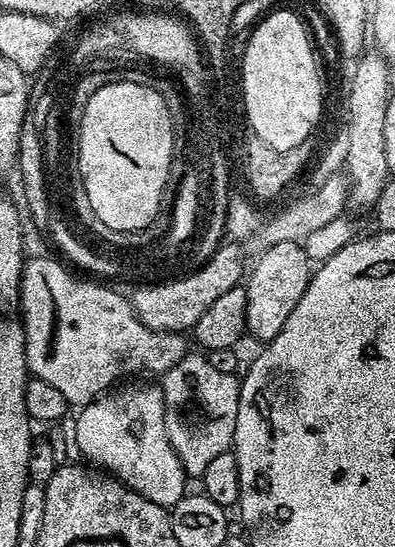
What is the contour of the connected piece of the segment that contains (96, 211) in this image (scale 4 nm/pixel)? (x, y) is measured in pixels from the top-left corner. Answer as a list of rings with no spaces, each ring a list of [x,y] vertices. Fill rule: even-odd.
[[[114,81],[104,85],[103,89],[99,89],[97,93],[89,101],[87,101],[86,111],[83,113],[82,123],[80,125],[80,135],[76,137],[77,144],[77,167],[81,170],[79,180],[86,189],[86,201],[88,210],[91,212],[92,218],[96,218],[98,224],[110,226],[111,229],[121,231],[134,231],[135,229],[143,229],[147,225],[151,225],[152,219],[158,210],[163,207],[161,198],[165,195],[165,186],[170,186],[169,171],[172,170],[174,155],[174,133],[171,113],[167,109],[167,105],[163,101],[163,97],[153,88],[147,85],[135,84],[128,81]]]

